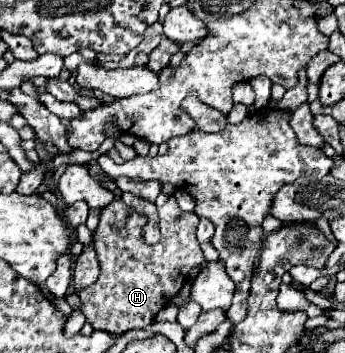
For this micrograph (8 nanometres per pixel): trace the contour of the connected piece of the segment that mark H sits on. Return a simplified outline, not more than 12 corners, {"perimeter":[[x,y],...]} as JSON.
{"perimeter":[[156,198],[162,238],[114,200],[92,236],[86,322],[146,328],[204,262],[198,216]]}

